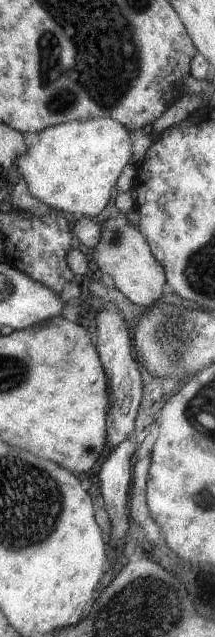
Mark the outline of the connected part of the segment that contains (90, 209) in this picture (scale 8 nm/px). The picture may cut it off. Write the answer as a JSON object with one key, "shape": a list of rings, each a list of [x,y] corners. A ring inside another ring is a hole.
{"shape":[[[97,117],[84,121],[69,121],[63,124],[47,128],[39,134],[39,143],[31,145],[29,151],[19,157],[18,165],[21,178],[27,182],[29,191],[40,200],[43,200],[50,208],[59,212],[73,213],[101,217],[105,213],[105,205],[113,201],[111,191],[115,185],[117,175],[121,175],[121,167],[125,167],[131,159],[131,129],[121,121],[115,121],[111,117]]]}

